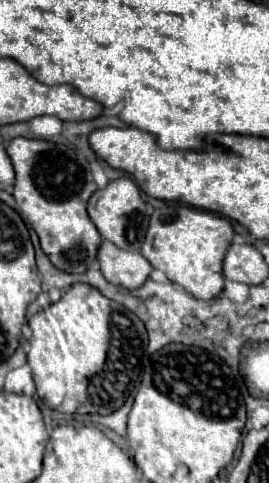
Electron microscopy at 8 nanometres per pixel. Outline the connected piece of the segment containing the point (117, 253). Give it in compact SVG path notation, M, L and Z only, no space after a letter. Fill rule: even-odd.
M103 241L97 253L99 267L103 277L119 287L125 287L129 291L139 289L149 273L153 271L151 263L137 251L125 251L117 245Z

